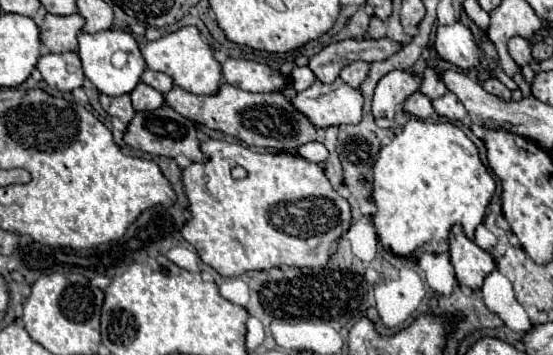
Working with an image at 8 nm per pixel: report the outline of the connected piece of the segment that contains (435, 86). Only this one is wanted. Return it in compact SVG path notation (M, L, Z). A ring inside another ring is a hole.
M427 69L425 75L423 75L423 85L421 85L421 93L429 99L437 99L437 97L443 97L447 93L445 85L441 83L439 75L433 71L433 69Z

